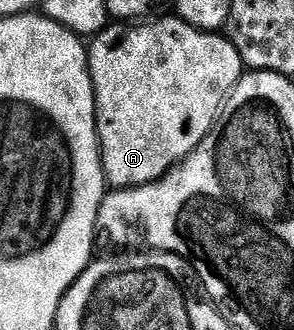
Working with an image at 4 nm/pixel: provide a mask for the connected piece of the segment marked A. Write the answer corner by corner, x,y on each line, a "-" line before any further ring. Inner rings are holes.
153,18
148,22
137,22
132,26
126,26
121,22
110,23
103,31
92,37
87,48
89,53
89,73
93,79
95,110
97,111
97,137
101,143
101,165
105,171
106,181
117,190
140,188
142,184
152,184
160,181
162,176
166,176
182,160
186,160
209,137
209,133
213,131
218,123
223,111
223,105
229,98
229,93
237,87
237,81
243,75
241,56
235,50
233,43
224,35
201,31
178,18
171,18
171,20
157,19
161,18

